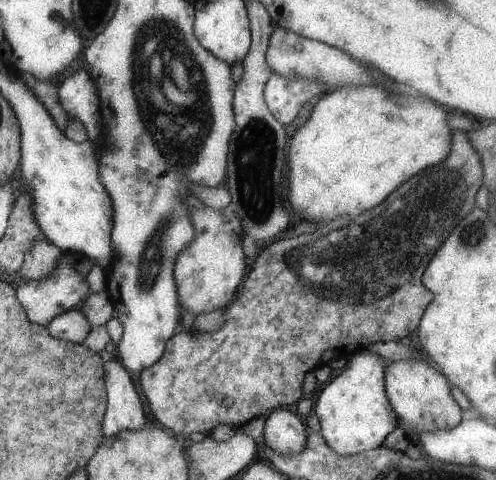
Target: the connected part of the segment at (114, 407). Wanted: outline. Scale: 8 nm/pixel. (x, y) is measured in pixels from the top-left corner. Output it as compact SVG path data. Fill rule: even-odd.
M116 357L103 363L102 369L106 392L106 409L102 418L103 436L113 436L120 430L145 429L143 406L127 369Z

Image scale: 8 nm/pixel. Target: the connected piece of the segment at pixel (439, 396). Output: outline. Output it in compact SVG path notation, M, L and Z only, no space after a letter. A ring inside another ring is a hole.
M400 360L388 362L384 370L384 391L400 420L402 428L411 434L437 429L450 429L461 420L461 409L453 401L448 380L433 364L423 360Z

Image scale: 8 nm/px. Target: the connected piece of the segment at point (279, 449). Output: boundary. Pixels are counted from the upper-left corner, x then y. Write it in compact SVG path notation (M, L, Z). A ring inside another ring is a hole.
M294 408L271 410L267 413L262 430L262 441L278 455L299 454L304 450L309 430L303 416Z

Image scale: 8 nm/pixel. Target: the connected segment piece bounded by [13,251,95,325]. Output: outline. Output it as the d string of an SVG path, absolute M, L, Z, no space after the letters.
M60 251L54 267L42 279L13 282L14 294L26 312L29 321L45 325L54 316L71 309L79 309L84 298L91 294L86 276L93 265L95 264L90 258L82 257L71 251Z

